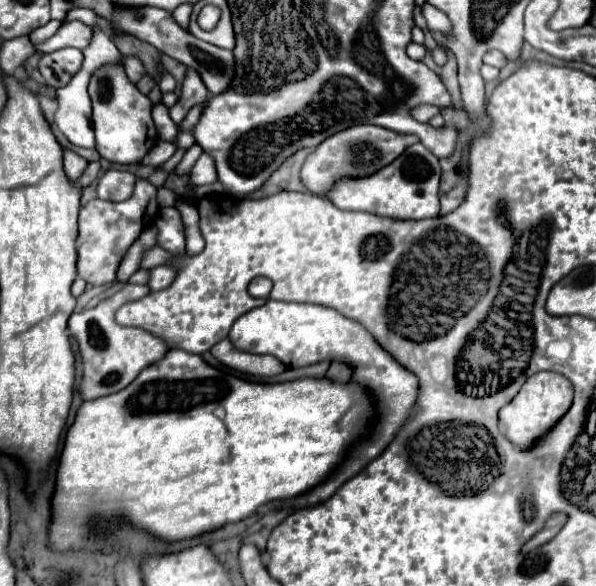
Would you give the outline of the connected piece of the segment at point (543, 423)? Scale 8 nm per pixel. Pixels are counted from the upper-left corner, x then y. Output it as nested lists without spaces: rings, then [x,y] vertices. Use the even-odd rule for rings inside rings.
[[[553,371],[531,375],[521,387],[521,391],[515,395],[515,399],[499,411],[499,419],[505,425],[505,437],[521,451],[531,451],[569,411],[571,403],[573,403],[573,385],[567,377]]]

